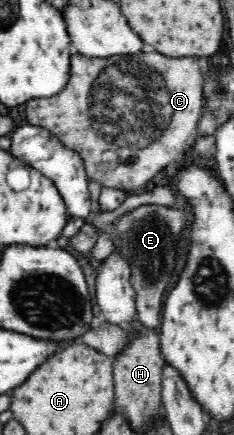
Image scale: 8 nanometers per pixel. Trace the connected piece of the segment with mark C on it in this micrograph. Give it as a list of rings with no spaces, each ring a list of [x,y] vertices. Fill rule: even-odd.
[[[74,52],[70,57],[70,69],[70,81],[60,95],[26,102],[27,123],[47,128],[68,149],[78,153],[84,162],[87,179],[100,187],[112,187],[127,193],[151,187],[155,175],[188,149],[197,131],[204,101],[203,85],[207,83],[198,61],[192,57],[164,57],[160,53],[96,58]]]

